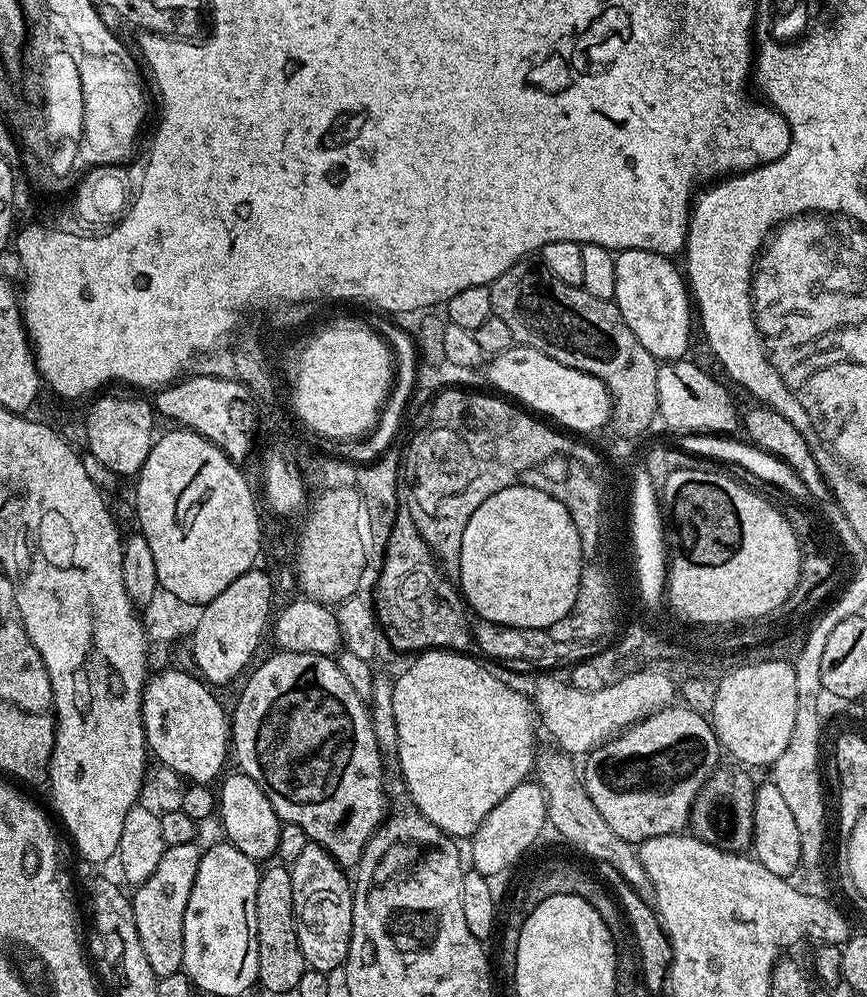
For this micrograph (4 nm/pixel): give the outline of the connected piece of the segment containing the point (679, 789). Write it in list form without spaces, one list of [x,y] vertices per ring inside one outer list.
[[[676,707],[663,708],[660,712],[639,720],[637,724],[631,724],[620,735],[587,753],[583,761],[585,764],[582,764],[582,779],[589,798],[594,806],[598,806],[598,814],[606,818],[606,826],[610,826],[610,830],[614,830],[618,838],[633,846],[658,835],[683,833],[689,827],[688,815],[692,812],[696,795],[721,763],[719,760],[722,749],[711,723],[688,707]]]

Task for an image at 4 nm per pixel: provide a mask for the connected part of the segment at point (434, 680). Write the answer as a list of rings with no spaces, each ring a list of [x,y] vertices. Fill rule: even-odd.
[[[429,650],[421,652],[415,657],[416,660],[400,677],[395,677],[392,685],[392,697],[394,698],[394,722],[398,722],[398,769],[404,775],[404,784],[408,787],[411,803],[416,805],[416,809],[434,826],[438,826],[444,832],[453,838],[471,837],[477,826],[514,790],[514,786],[525,783],[533,775],[534,765],[538,755],[536,748],[536,732],[532,729],[532,720],[534,724],[534,708],[520,692],[515,692],[512,688],[507,688],[498,677],[492,672],[487,672],[476,660],[471,660],[471,655],[462,652],[449,652],[447,650]]]

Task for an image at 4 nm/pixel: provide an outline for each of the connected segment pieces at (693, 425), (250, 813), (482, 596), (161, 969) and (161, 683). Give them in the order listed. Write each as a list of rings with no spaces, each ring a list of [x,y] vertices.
[[[691,359],[670,360],[658,367],[658,416],[676,434],[732,434],[737,431],[742,416],[736,413],[732,396],[720,385],[715,376],[706,374]]]
[[[239,770],[233,772],[233,776],[225,775],[218,787],[218,817],[224,824],[226,840],[255,862],[273,859],[278,850],[278,834],[282,823],[280,815],[274,806],[270,806],[270,798],[266,798],[262,786],[258,786],[254,778]]]
[[[517,482],[498,490],[498,494],[490,494],[474,514],[466,517],[460,543],[460,571],[458,573],[458,588],[466,601],[467,607],[477,613],[479,619],[489,620],[495,624],[505,624],[511,628],[543,628],[548,630],[552,623],[565,618],[574,606],[575,596],[578,594],[580,576],[586,567],[586,553],[584,544],[580,540],[578,526],[574,526],[574,518],[570,518],[570,510],[558,498],[554,498],[542,488],[535,488],[532,484]]]
[[[196,842],[182,846],[167,846],[162,854],[162,862],[131,893],[134,922],[138,926],[138,938],[146,953],[146,962],[154,970],[157,978],[174,974],[183,969],[183,915],[186,914],[187,900],[198,874],[201,849]]]
[[[164,670],[160,674],[153,673],[145,681],[143,690],[144,738],[151,755],[155,759],[157,757],[163,767],[173,769],[191,783],[210,784],[223,773],[226,752],[229,753],[230,750],[230,722],[227,711],[224,712],[221,704],[210,692],[212,690],[199,677],[193,673],[190,674],[180,670]]]

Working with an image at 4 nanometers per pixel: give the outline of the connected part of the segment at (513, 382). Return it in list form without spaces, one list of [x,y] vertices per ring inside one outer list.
[[[513,346],[491,357],[487,366],[488,380],[497,388],[493,388],[497,393],[519,402],[525,409],[557,425],[565,424],[560,425],[565,429],[573,428],[568,429],[573,433],[596,432],[612,419],[612,395],[601,380],[582,370],[574,370],[538,350]]]

